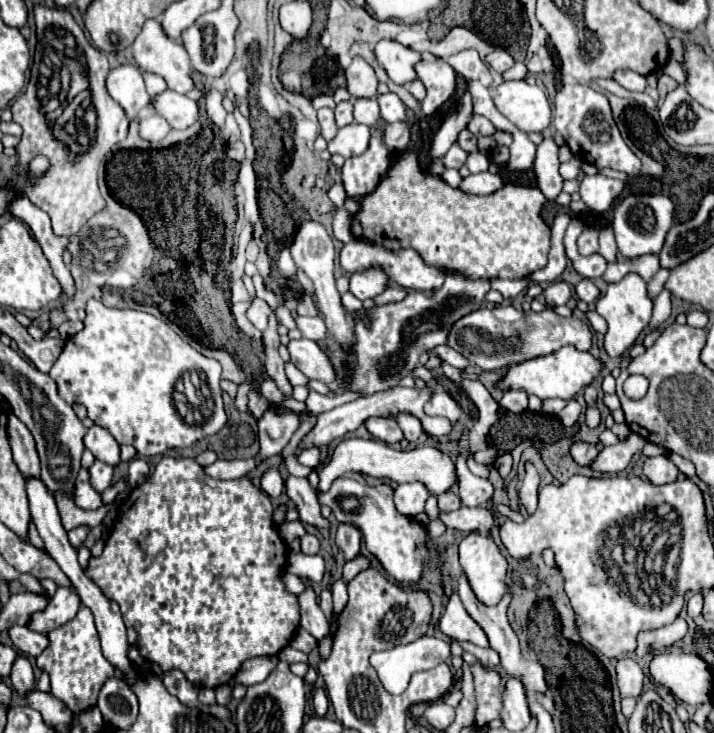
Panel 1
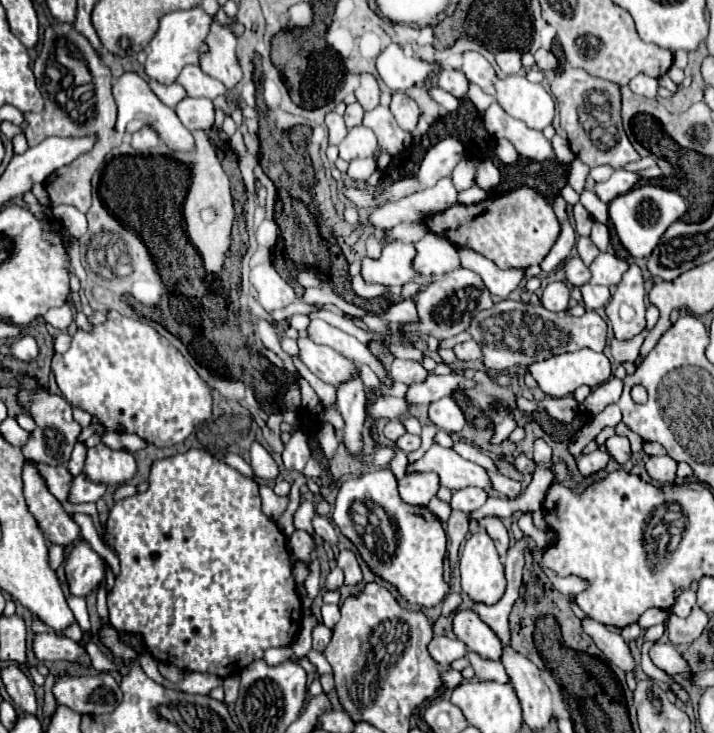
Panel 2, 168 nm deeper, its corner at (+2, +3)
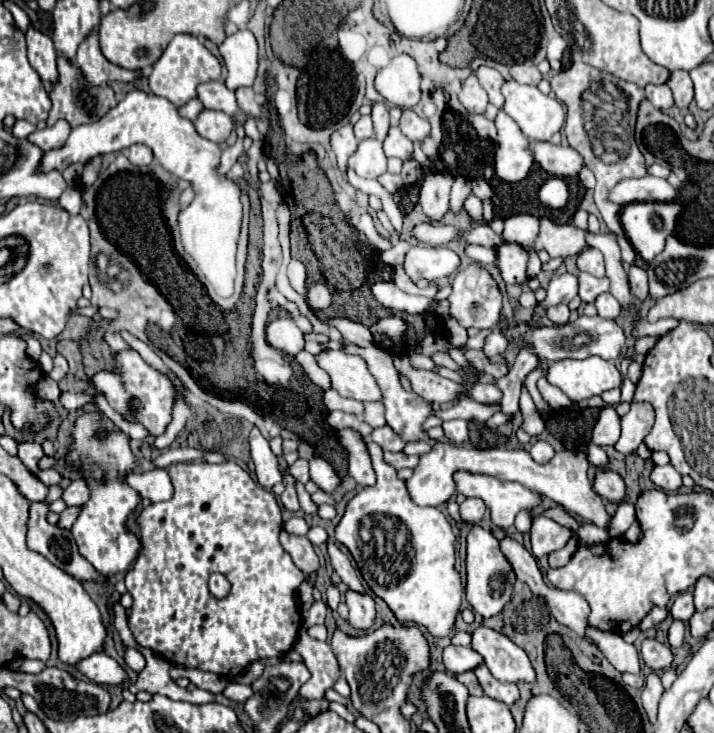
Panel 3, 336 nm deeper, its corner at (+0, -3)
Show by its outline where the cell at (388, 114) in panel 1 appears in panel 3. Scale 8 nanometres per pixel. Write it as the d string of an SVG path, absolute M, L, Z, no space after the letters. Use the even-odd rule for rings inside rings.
M404 110L400 118L400 130L414 142L422 142L430 134L430 122L420 118L414 110Z

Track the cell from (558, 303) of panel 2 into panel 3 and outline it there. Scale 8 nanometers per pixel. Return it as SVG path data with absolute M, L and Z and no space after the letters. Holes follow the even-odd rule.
M558 304L558 306L552 306L552 308L548 308L548 320L552 322L552 324L556 324L556 326L560 326L560 324L566 324L568 322L568 316L570 316L570 310L568 310L568 306L566 304Z

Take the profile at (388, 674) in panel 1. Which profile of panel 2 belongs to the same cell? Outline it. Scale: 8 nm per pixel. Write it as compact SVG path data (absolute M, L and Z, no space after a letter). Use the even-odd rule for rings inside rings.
M434 636L428 644L428 654L438 662L438 664L452 664L456 658L466 656L468 648L460 640L450 640L446 636Z

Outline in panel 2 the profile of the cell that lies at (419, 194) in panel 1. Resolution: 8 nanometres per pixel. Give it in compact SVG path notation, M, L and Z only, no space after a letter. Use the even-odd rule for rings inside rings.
M528 186L486 198L478 204L452 204L442 212L424 216L424 226L446 238L458 250L470 248L486 256L498 268L528 268L532 264L540 264L560 232L552 206L542 194Z

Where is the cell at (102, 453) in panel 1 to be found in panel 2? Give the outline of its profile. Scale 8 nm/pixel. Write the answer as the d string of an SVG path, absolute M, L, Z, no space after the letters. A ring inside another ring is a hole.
M98 444L88 448L84 472L94 482L124 484L134 476L136 462L124 450L110 450L106 444Z

